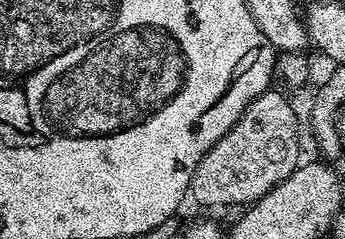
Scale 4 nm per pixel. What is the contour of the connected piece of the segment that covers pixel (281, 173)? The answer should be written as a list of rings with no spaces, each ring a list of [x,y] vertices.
[[[267,90],[257,96],[240,114],[236,126],[232,126],[232,130],[228,130],[228,134],[224,134],[224,138],[220,138],[220,142],[216,142],[216,146],[212,146],[212,150],[208,150],[202,155],[192,174],[188,193],[191,201],[194,199],[196,203],[203,204],[206,208],[230,208],[233,204],[249,206],[260,198],[264,198],[264,194],[268,194],[268,190],[272,190],[294,173],[294,169],[300,163],[300,127],[292,112],[289,95],[281,96],[280,93],[274,91]]]

